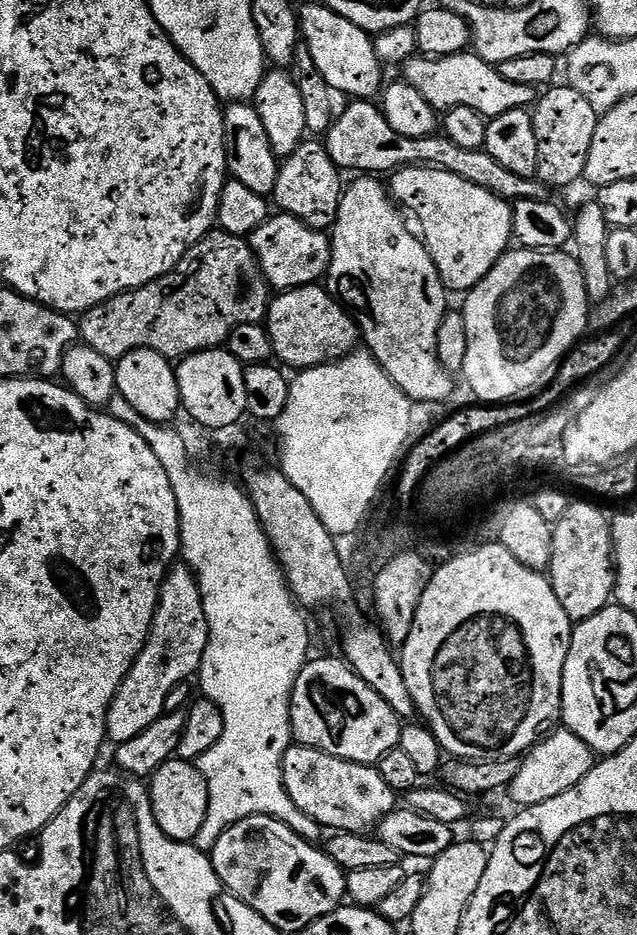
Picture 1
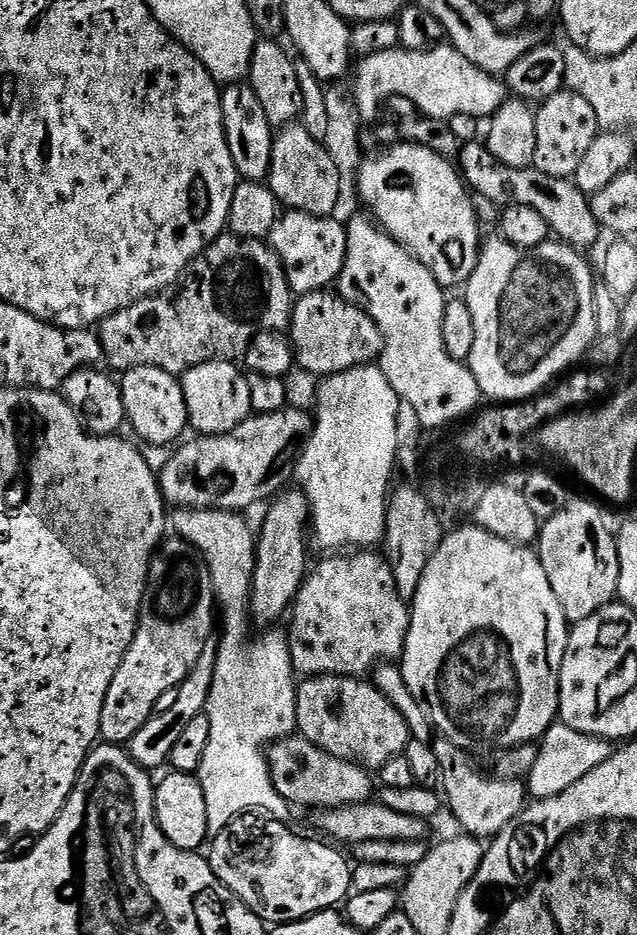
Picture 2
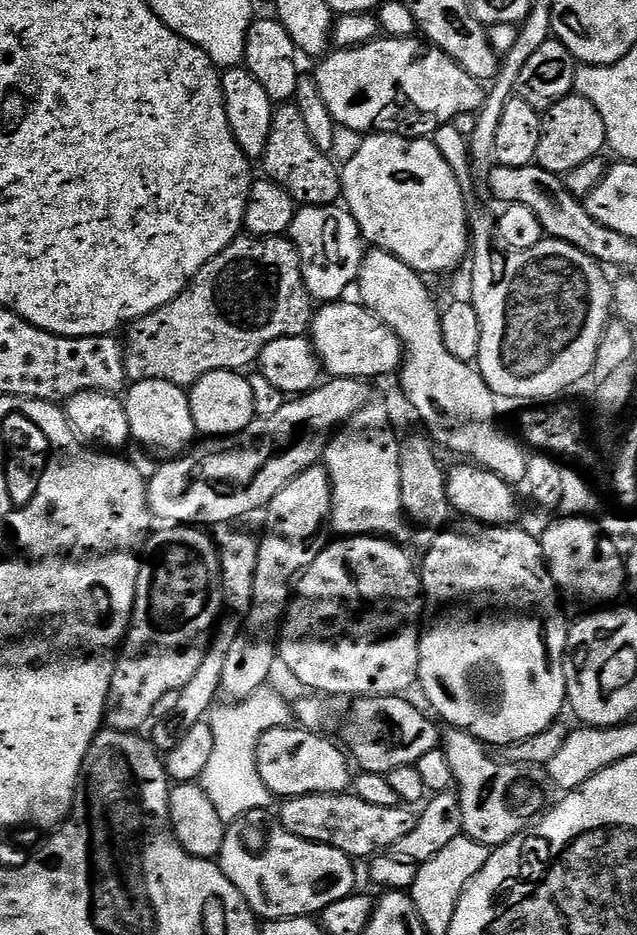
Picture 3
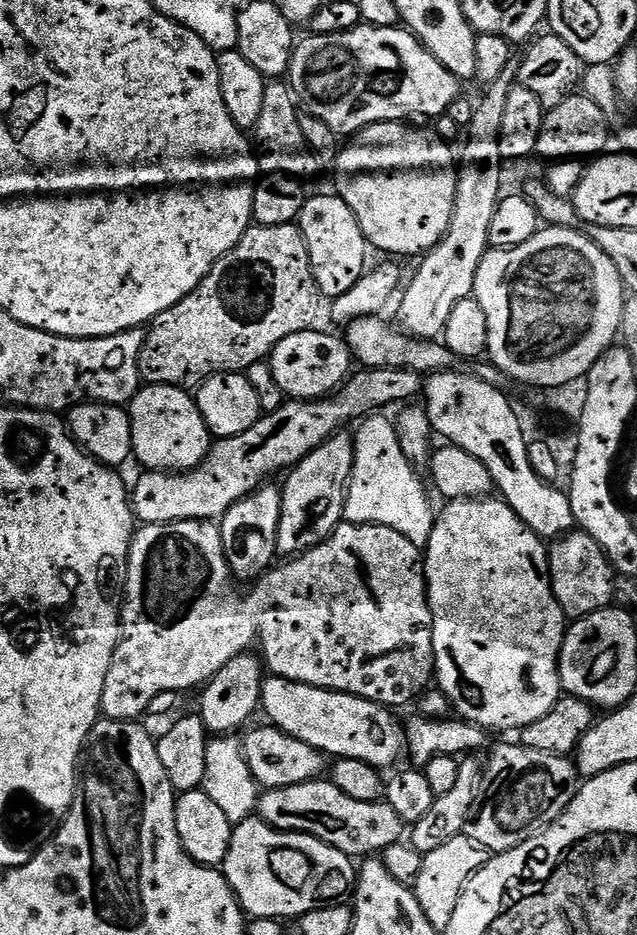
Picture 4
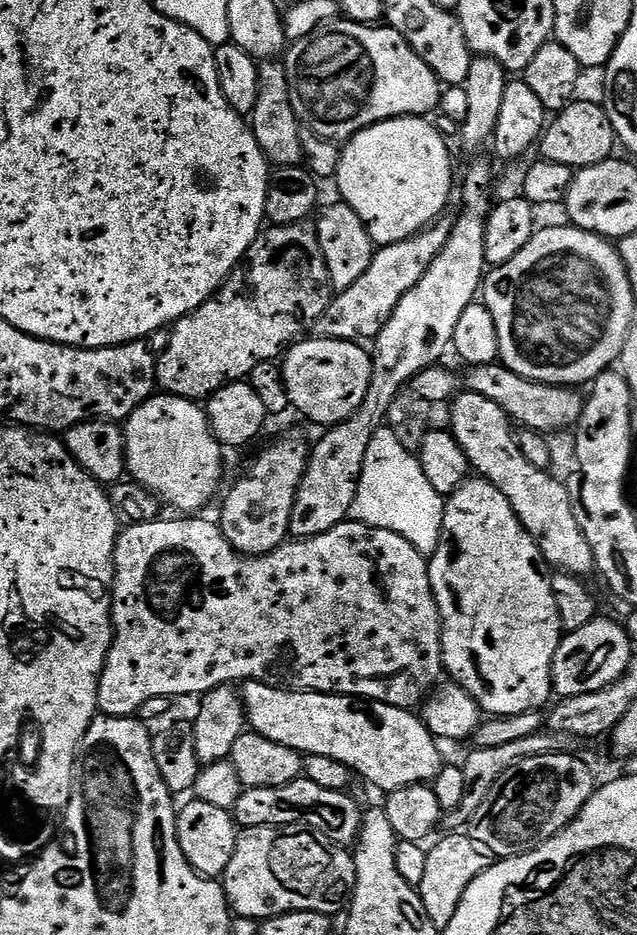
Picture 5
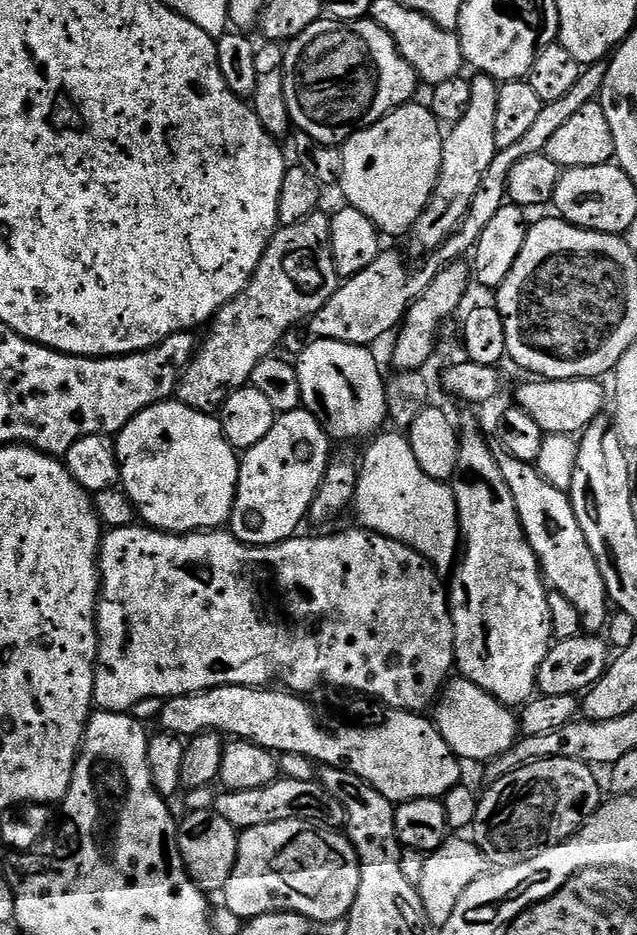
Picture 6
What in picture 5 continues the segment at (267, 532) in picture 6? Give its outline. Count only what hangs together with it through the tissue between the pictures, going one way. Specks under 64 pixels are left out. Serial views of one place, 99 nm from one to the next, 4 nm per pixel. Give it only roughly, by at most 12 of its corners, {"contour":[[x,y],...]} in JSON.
{"contour":[[284,436],[218,515],[244,556],[289,539],[309,441]]}

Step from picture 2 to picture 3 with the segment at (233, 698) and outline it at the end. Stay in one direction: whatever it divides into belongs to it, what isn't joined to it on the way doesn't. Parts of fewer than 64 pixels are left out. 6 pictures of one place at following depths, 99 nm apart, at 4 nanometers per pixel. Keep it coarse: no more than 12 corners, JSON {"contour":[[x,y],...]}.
{"contour":[[262,687],[210,712],[202,787],[218,818],[271,809],[256,747],[293,719]]}

